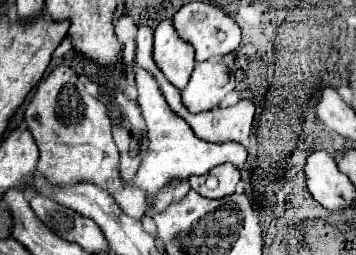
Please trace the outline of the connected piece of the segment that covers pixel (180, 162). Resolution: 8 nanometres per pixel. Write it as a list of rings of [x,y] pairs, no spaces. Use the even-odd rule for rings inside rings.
[[[135,67],[133,73],[135,73],[135,87],[137,87],[137,105],[147,125],[147,133],[145,133],[147,153],[141,157],[139,169],[129,181],[129,185],[135,189],[141,189],[147,195],[149,205],[153,205],[159,191],[163,191],[173,181],[185,181],[191,175],[203,175],[221,163],[233,163],[235,167],[241,167],[245,163],[247,151],[243,145],[237,145],[237,143],[217,145],[209,141],[199,141],[199,137],[191,133],[189,125],[181,117],[171,113],[171,109],[167,109],[167,101],[163,101],[157,81],[145,69]]]

